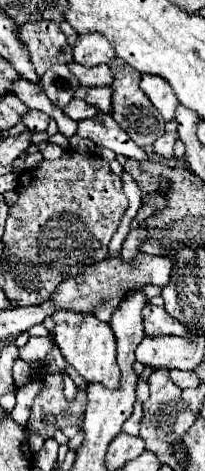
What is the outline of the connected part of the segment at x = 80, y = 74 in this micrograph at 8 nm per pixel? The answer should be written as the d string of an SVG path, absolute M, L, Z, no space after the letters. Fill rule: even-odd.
M72 62L68 66L74 76L80 80L82 86L110 86L114 82L114 74L110 70L110 66L96 66L96 68L86 68L86 66L78 66L76 62Z

